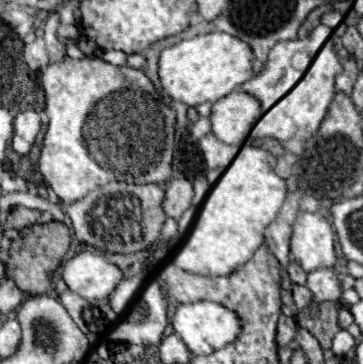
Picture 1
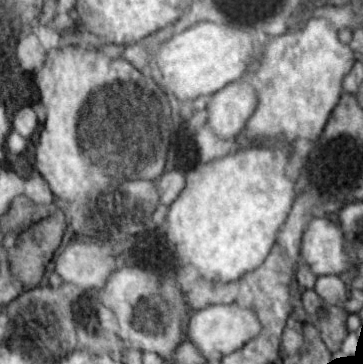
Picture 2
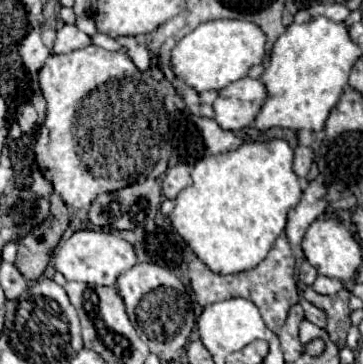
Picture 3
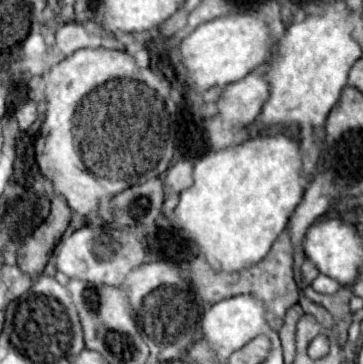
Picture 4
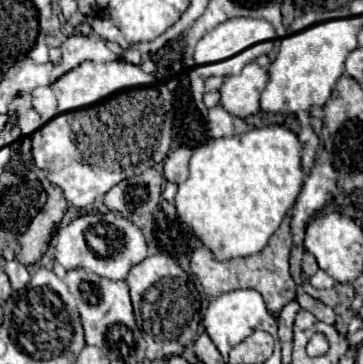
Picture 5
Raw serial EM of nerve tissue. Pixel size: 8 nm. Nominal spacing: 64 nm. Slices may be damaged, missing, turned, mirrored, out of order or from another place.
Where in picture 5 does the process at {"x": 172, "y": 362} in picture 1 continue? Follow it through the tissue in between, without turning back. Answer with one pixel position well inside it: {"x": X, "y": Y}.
{"x": 204, "y": 349}

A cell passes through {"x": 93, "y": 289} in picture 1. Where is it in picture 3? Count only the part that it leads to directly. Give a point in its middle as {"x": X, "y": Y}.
{"x": 99, "y": 257}

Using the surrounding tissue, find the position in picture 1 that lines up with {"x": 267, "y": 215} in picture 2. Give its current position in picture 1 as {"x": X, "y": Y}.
{"x": 258, "y": 209}

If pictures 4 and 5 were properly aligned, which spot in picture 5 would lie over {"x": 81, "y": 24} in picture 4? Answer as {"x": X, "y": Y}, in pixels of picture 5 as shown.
{"x": 86, "y": 35}

